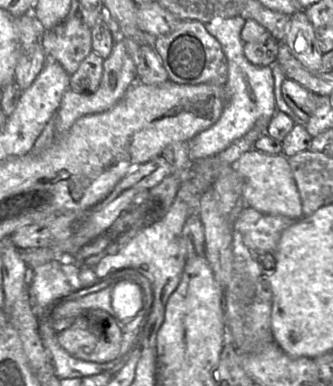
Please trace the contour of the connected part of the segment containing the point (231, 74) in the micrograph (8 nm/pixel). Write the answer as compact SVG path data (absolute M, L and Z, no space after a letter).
M241 16L216 18L204 24L206 30L222 46L227 59L228 81L224 86L225 105L219 119L208 129L198 133L188 141L190 162L218 154L234 141L244 136L257 122L267 122L269 124L277 110L271 66L254 65L244 54L244 42L241 39L244 24L245 19Z

